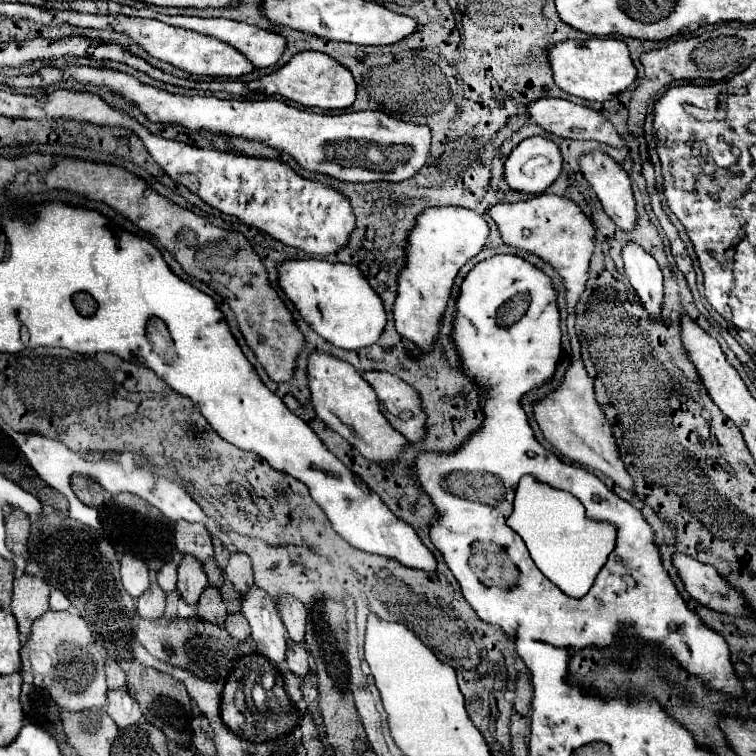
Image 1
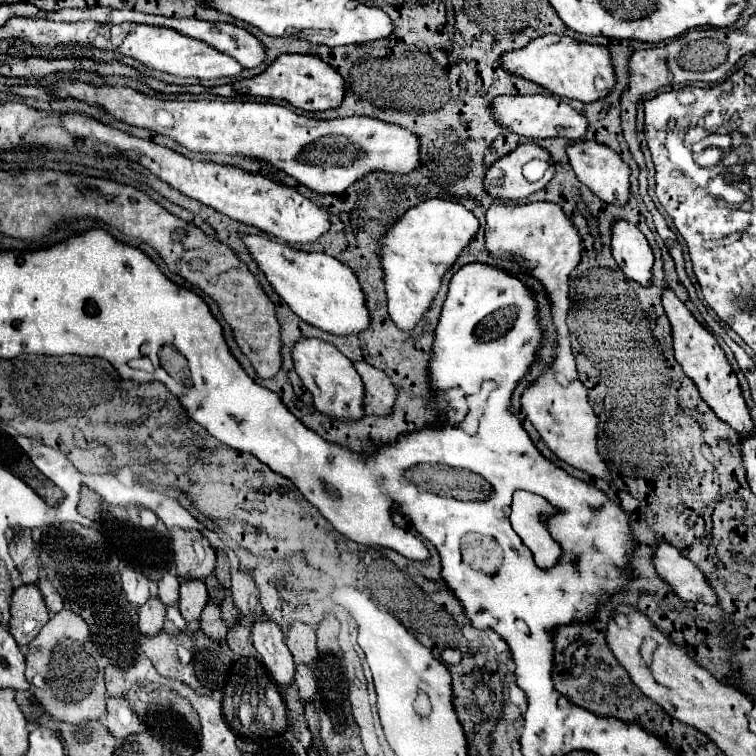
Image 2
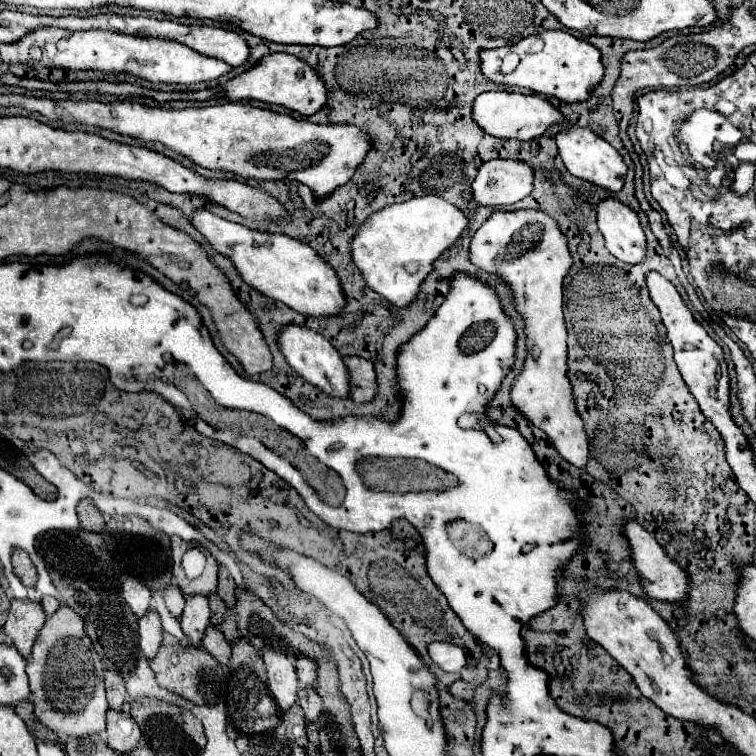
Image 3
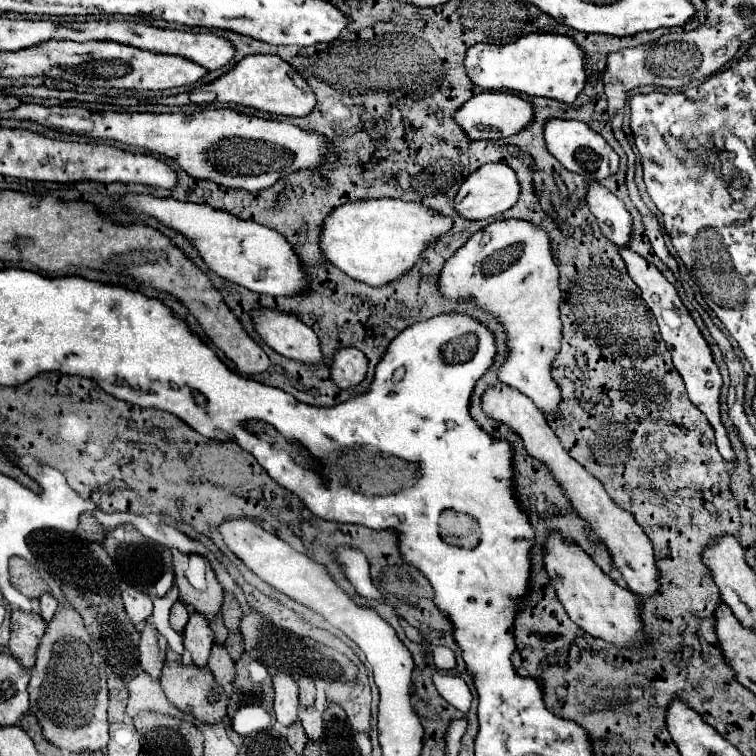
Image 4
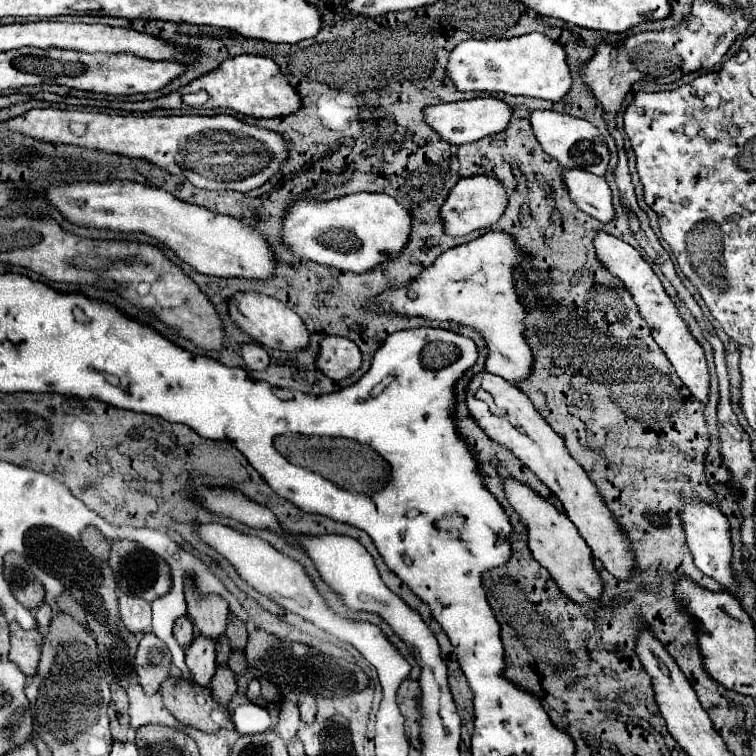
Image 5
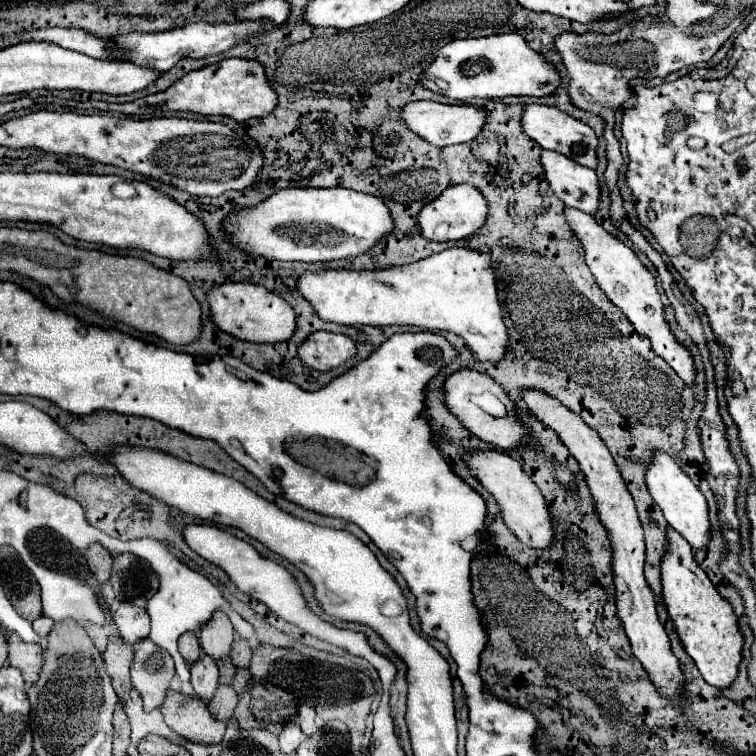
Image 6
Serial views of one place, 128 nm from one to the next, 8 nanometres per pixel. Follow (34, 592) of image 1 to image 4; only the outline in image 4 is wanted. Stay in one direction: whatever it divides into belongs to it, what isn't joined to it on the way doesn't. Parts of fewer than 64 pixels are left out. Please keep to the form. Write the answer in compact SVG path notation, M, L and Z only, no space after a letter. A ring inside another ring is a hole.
M12 612L12 626L10 626L10 642L8 650L16 656L24 668L32 668L36 660L36 648L44 636L46 622L40 614L34 612Z

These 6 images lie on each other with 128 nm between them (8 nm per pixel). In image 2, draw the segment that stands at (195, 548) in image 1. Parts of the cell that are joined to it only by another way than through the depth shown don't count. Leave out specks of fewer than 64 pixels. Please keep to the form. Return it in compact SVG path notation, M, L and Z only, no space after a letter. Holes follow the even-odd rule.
M172 528L172 544L174 544L174 560L178 568L178 576L182 578L206 578L214 570L216 562L216 552L210 546L208 538L202 536L198 530L182 530L182 528ZM200 542L206 550L206 556L202 562L198 562L194 544Z

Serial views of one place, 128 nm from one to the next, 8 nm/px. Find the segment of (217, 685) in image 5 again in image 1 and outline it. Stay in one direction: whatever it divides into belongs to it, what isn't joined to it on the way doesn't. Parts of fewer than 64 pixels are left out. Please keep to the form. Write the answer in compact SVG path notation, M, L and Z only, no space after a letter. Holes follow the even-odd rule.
M206 586L200 600L198 600L198 618L208 620L208 622L216 622L216 624L224 624L228 612L226 612L226 604L218 592L218 588Z

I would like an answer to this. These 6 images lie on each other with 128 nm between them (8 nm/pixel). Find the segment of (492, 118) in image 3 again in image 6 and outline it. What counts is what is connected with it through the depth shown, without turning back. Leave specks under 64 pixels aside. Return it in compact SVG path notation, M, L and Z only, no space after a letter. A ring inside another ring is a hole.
M410 102L404 112L402 120L424 140L430 140L430 144L436 144L440 148L450 144L462 144L474 140L484 124L488 114L478 106L466 106L466 104L438 104L438 102Z

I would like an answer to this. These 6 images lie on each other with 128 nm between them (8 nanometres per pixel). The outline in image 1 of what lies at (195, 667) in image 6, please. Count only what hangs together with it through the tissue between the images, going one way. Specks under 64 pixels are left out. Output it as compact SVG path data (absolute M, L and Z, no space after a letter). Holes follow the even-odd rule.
M182 556L182 562L178 566L178 592L188 604L196 604L202 590L206 588L206 574L202 570L202 562L194 556Z

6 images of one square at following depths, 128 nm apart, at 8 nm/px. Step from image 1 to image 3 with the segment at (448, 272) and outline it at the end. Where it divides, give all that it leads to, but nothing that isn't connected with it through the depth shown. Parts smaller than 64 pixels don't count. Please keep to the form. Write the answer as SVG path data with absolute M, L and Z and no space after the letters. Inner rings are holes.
M428 194L408 202L392 204L370 216L352 240L352 258L368 286L382 294L396 308L410 306L434 262L468 228L468 216L440 196Z

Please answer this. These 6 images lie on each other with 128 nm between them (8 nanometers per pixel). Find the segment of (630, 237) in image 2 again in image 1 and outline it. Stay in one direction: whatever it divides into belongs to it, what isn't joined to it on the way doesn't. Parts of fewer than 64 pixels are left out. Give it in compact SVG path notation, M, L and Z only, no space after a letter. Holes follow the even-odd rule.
M638 244L624 246L622 260L624 260L626 276L632 288L636 290L640 304L644 306L650 318L658 320L662 312L664 286L662 286L662 272L656 260L648 252L644 252Z

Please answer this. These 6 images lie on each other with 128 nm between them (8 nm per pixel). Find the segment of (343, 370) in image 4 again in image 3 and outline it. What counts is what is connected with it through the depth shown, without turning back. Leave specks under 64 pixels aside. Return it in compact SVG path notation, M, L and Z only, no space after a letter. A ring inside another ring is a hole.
M346 356L344 362L348 364L348 370L352 376L352 400L358 404L370 402L378 392L376 372L372 362L358 356Z

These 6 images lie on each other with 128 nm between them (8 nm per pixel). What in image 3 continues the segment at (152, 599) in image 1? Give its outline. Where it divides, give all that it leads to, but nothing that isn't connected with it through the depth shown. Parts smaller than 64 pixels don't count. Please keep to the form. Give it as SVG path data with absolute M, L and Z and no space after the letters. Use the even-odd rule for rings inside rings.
M148 610L138 620L138 632L140 632L140 648L146 658L156 656L156 650L162 646L162 624L156 610Z

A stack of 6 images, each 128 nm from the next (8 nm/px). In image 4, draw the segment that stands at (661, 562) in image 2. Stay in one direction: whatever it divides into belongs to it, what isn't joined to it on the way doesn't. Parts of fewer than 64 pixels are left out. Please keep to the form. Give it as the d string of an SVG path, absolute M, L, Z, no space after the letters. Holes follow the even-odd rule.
M496 384L494 388L486 390L486 394L482 398L482 408L490 418L494 418L494 420L506 424L508 428L512 428L514 432L518 432L520 438L524 440L528 454L534 456L536 460L544 462L552 470L552 474L560 482L562 490L568 494L574 510L580 514L580 518L584 518L584 522L588 522L588 526L608 546L614 566L622 572L628 588L644 598L654 596L660 588L660 572L656 568L652 542L648 540L644 530L636 524L636 520L626 510L622 510L618 504L614 504L610 500L610 496L602 488L600 480L596 480L590 472L586 472L576 460L572 460L564 452L560 440L556 440L546 418L540 416L540 410L536 408L536 404L532 404L532 400L528 400L528 396L524 396L516 390L508 390L502 384Z

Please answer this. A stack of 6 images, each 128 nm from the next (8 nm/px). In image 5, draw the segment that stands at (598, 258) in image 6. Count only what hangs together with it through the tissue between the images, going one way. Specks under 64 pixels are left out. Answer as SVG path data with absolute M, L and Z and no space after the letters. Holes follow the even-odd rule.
M598 232L596 238L594 238L594 246L596 246L596 252L598 252L600 262L614 276L618 276L626 284L626 288L630 288L632 298L636 300L636 304L640 308L640 314L644 316L644 320L652 328L654 340L660 344L660 348L664 350L664 354L672 362L678 378L688 386L688 390L692 392L692 396L696 400L700 400L702 404L706 404L708 402L708 396L710 396L710 374L708 374L708 366L706 366L704 348L692 336L692 332L690 332L688 324L682 320L676 304L666 294L660 278L654 274L654 270L650 268L650 264L638 254L636 248L632 248L630 244L622 242L616 236L610 236L606 232Z

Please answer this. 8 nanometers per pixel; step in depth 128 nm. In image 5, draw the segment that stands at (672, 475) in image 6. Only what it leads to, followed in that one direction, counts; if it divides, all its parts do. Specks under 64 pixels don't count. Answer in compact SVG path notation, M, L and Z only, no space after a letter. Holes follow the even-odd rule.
M684 500L684 530L688 538L694 564L710 578L720 582L732 596L738 590L738 582L732 572L732 534L728 518L714 506L704 504L702 500Z

